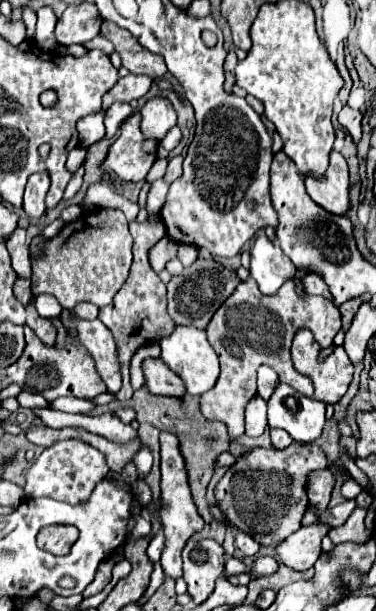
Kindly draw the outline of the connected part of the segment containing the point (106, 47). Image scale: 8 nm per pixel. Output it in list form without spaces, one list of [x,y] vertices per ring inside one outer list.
[[[98,35],[98,37],[94,37],[92,41],[86,41],[86,43],[82,43],[86,49],[102,49],[104,53],[112,53],[114,51],[114,47],[112,47],[112,43],[108,41],[108,39],[104,39],[102,35]]]

